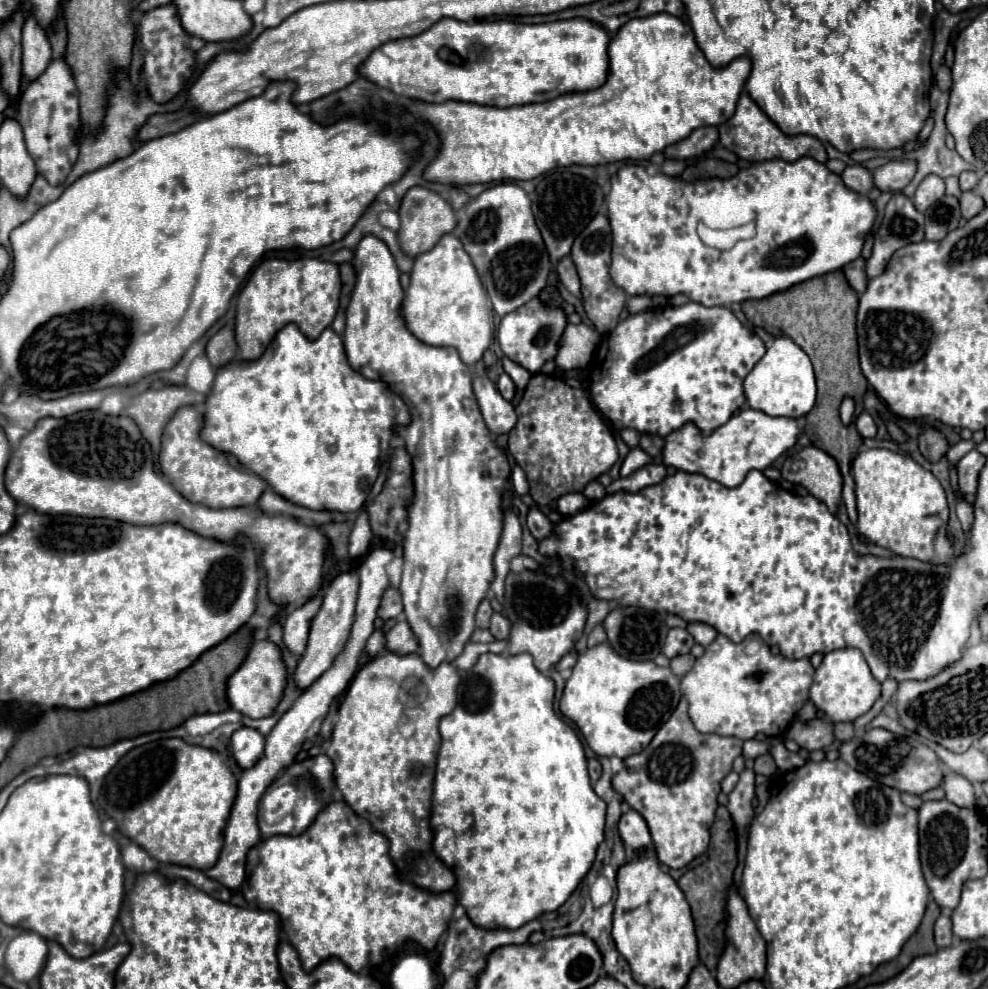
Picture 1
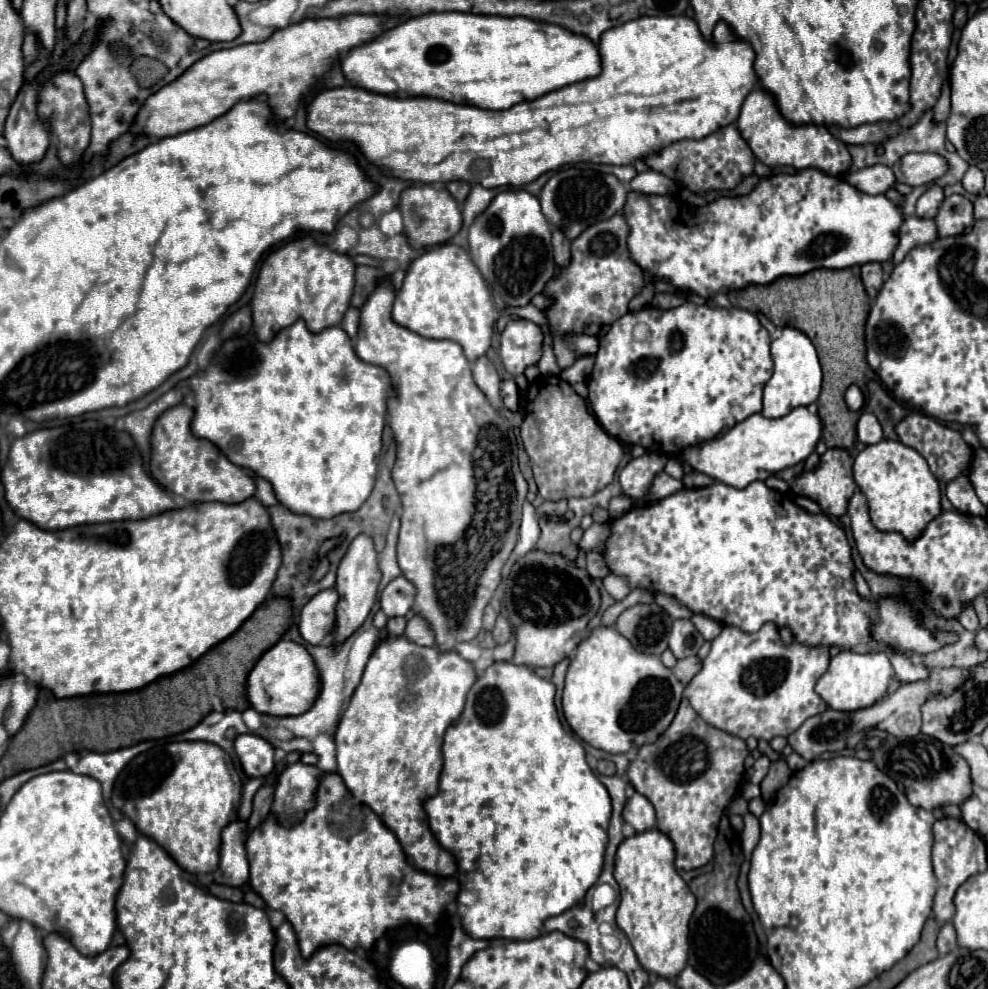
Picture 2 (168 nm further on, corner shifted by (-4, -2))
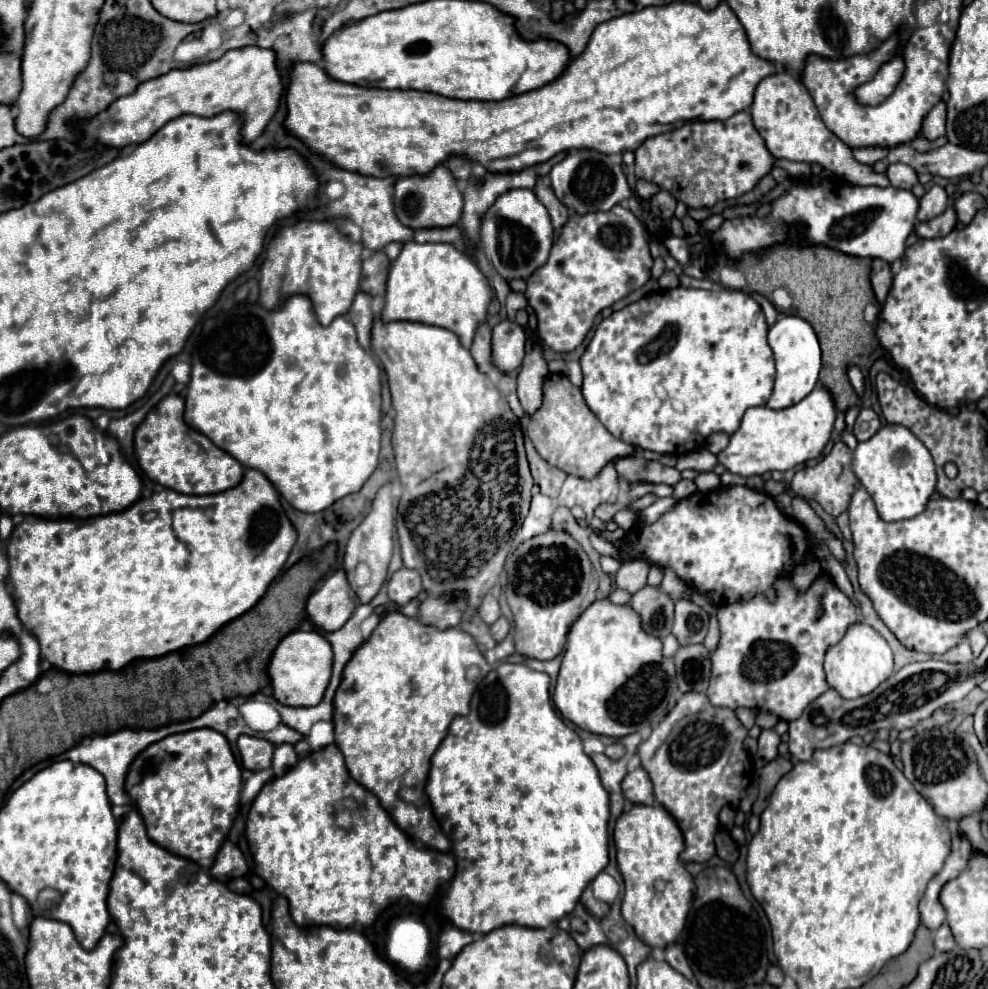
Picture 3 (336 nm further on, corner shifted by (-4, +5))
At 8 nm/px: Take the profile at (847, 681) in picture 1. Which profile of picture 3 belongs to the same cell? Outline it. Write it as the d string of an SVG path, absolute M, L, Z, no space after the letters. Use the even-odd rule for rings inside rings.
M859 622L851 624L843 640L827 650L825 656L825 676L827 684L837 690L843 698L859 698L871 694L881 682L893 674L893 652L885 638L871 626Z

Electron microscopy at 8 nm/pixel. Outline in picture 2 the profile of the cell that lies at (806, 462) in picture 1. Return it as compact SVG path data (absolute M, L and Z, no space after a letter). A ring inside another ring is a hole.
M827 449L823 455L821 455L821 461L819 465L809 471L809 473L803 473L801 477L797 477L793 483L791 483L791 491L797 493L797 495L803 495L803 497L809 497L813 501L819 503L821 511L825 515L831 515L831 517L841 517L845 515L847 511L847 503L855 491L855 481L853 481L853 457L849 455L847 449Z

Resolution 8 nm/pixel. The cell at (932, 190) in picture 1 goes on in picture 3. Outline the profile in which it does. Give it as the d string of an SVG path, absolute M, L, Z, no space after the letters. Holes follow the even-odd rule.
M931 186L925 196L919 200L919 214L917 220L929 220L935 218L937 214L943 214L945 208L949 206L949 196L945 192L945 188L941 186Z

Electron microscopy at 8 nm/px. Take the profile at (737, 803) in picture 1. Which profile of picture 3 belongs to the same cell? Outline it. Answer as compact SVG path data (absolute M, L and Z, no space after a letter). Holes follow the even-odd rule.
M763 730L759 736L759 748L755 752L755 760L767 760L771 762L777 756L777 746L779 746L779 736L775 734L775 730Z

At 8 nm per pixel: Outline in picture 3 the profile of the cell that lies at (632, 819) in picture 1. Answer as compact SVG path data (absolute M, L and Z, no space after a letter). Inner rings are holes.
M637 768L625 776L625 782L621 784L625 798L631 804L643 804L643 806L653 806L653 784L643 768Z

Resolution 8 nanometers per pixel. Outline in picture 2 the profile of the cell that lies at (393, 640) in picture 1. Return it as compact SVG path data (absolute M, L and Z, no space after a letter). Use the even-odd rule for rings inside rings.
M413 615L407 623L405 629L405 637L415 641L417 645L435 645L435 633L431 629L431 625L427 623L427 619L423 619L421 615Z

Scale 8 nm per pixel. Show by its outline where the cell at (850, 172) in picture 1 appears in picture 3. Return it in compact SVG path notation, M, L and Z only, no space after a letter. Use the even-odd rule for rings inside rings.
M889 164L885 176L889 178L891 186L895 186L895 188L911 190L917 184L917 174L907 164Z

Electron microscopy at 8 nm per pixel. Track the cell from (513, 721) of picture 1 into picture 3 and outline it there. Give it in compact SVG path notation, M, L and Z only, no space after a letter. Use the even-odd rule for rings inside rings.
M499 662L497 666L491 668L491 672L485 678L481 678L481 682L477 684L477 690L471 698L471 712L463 718L453 720L449 734L443 738L441 746L437 748L437 752L431 758L431 772L429 772L425 792L431 800L437 822L441 824L447 838L453 840L451 846L453 846L453 854L457 860L457 872L455 872L455 878L453 878L447 894L441 900L441 910L461 930L489 934L491 930L497 930L497 928L509 926L509 924L519 924L519 926L529 926L529 928L547 928L549 924L553 924L573 912L573 908L579 902L587 884L609 862L609 856L607 856L609 792L601 786L597 768L593 766L593 760L583 752L583 744L581 744L581 738L577 736L577 732L571 730L557 716L557 712L551 704L551 696L549 696L549 674L531 670L525 664Z

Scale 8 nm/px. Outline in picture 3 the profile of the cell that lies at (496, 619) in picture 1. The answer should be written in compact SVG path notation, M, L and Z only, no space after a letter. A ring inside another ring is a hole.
M501 616L495 624L491 624L491 634L493 634L493 638L497 642L501 642L509 634L509 622L507 622L505 616Z

